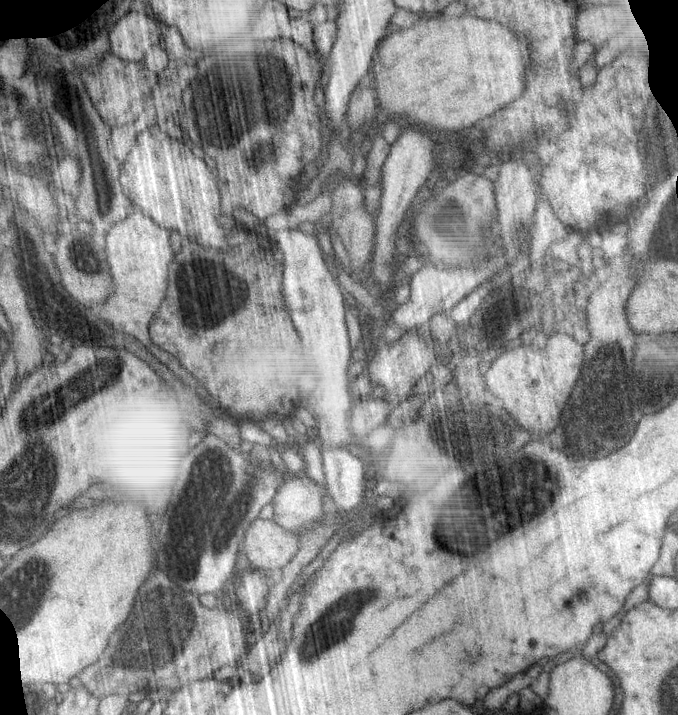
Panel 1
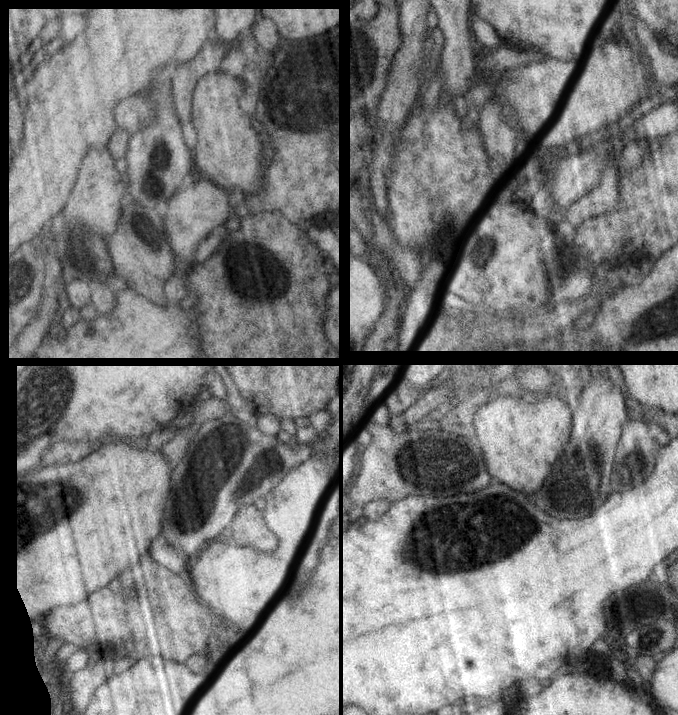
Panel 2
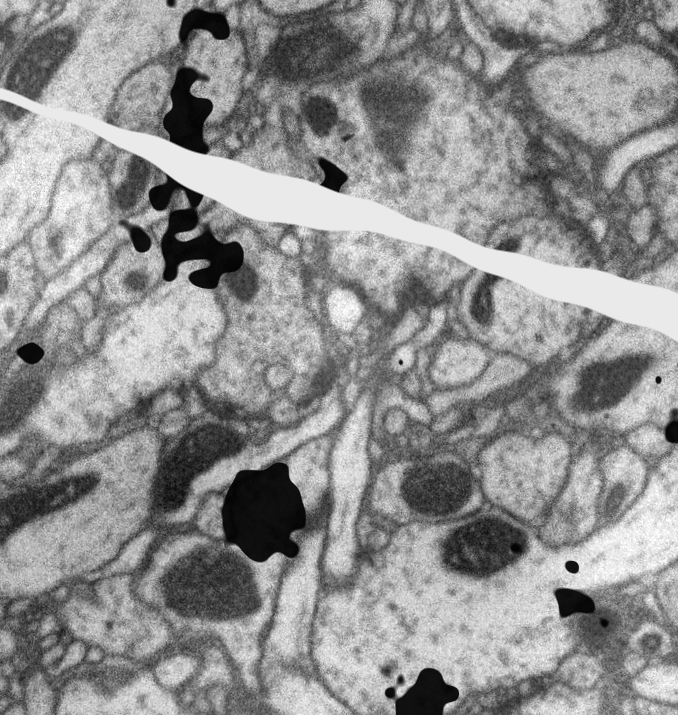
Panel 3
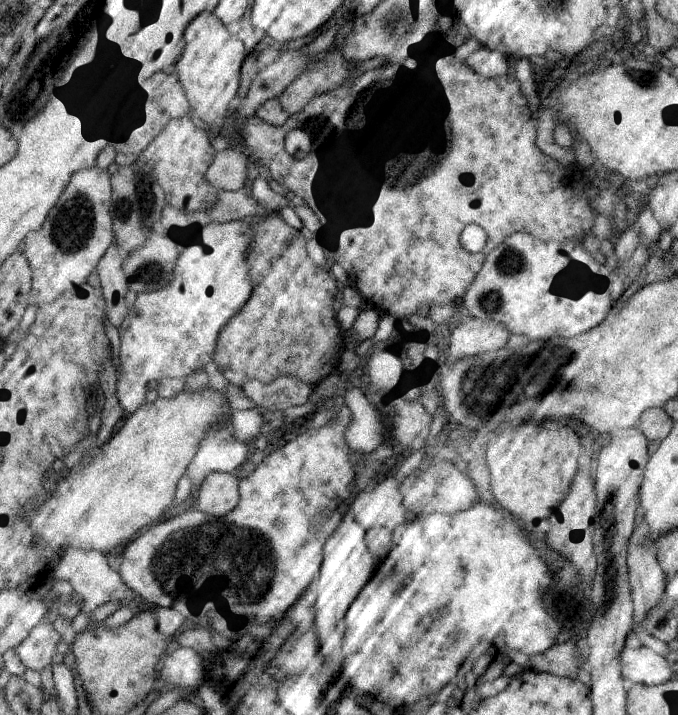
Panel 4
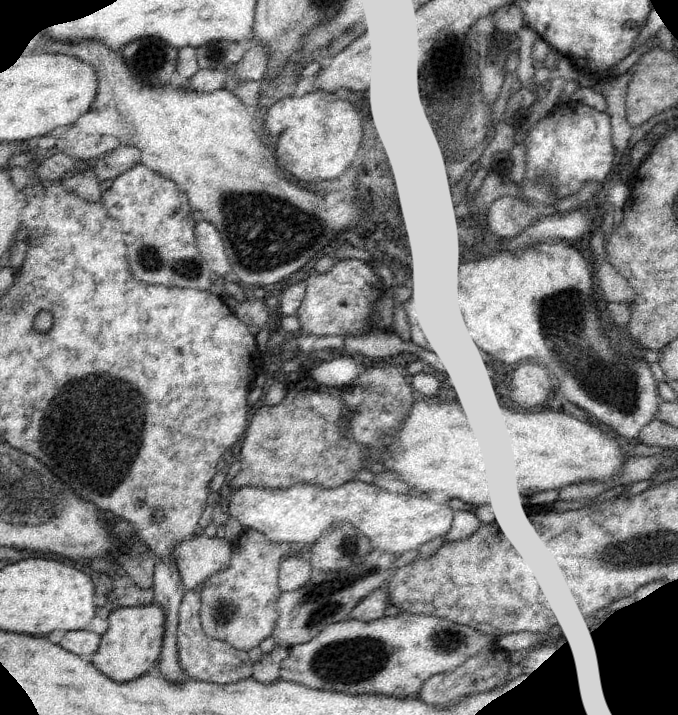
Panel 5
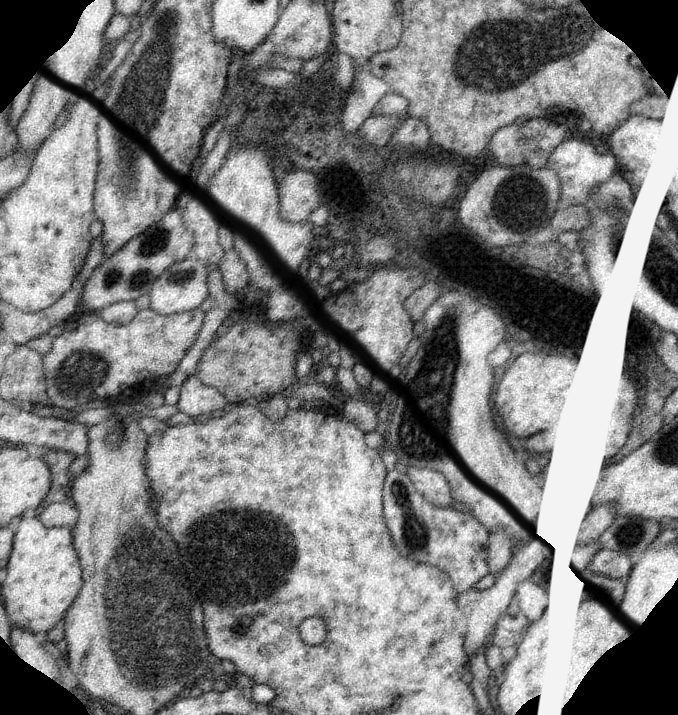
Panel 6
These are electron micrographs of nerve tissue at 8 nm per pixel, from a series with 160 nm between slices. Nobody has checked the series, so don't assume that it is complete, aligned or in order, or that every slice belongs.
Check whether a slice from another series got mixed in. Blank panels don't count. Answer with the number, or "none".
none

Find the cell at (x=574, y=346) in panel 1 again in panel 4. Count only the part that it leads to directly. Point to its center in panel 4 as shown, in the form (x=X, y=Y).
(x=531, y=469)

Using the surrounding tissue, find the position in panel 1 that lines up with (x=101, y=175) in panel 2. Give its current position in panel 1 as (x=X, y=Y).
(x=51, y=228)

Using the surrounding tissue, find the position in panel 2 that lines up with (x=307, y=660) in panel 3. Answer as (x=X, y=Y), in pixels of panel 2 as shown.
(x=314, y=646)

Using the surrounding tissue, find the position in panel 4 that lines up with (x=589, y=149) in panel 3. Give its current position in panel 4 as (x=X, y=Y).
(x=583, y=164)

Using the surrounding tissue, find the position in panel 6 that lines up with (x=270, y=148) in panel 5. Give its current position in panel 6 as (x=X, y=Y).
(x=507, y=453)

